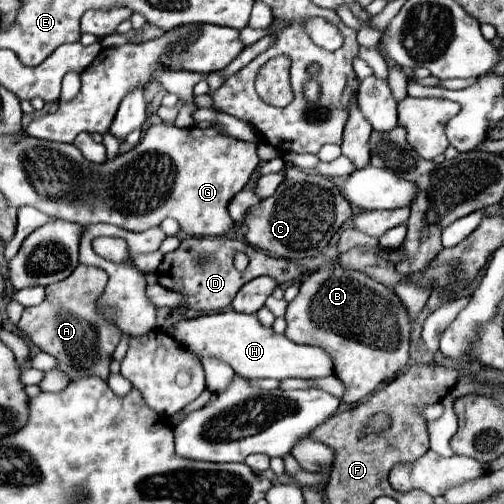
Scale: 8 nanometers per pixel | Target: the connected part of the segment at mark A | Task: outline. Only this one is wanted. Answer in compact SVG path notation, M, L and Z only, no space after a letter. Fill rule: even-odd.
M77 265L77 269L59 283L47 287L47 297L35 307L27 307L17 327L27 335L41 351L59 359L59 369L65 371L71 379L83 375L97 375L107 379L111 355L121 339L119 327L105 321L97 309L95 299L107 285L107 273L99 267Z

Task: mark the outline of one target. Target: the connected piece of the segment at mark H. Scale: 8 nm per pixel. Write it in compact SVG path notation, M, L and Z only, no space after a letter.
M225 311L215 315L201 315L195 319L185 319L175 323L173 337L185 349L193 351L199 359L201 357L217 357L233 367L233 371L245 379L317 379L333 375L331 357L321 347L311 345L297 345L291 343L285 335L275 333L271 327L263 327L257 315Z

